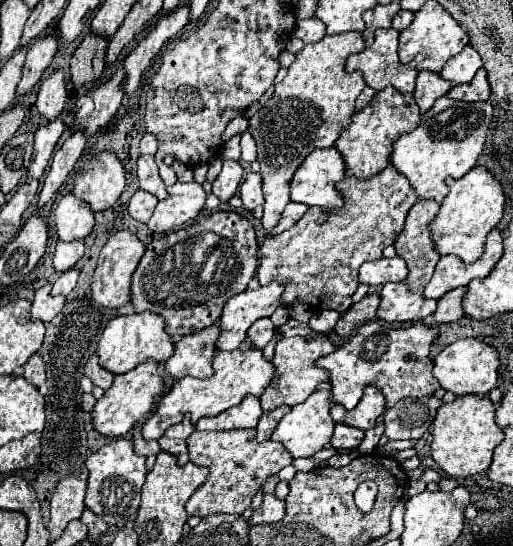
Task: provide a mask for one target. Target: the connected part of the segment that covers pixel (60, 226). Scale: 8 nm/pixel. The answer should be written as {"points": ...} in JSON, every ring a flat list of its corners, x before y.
{"points":[[67,194,59,200,55,208,55,228,63,242,83,240,93,230,93,224,93,212,83,200,73,194]]}

